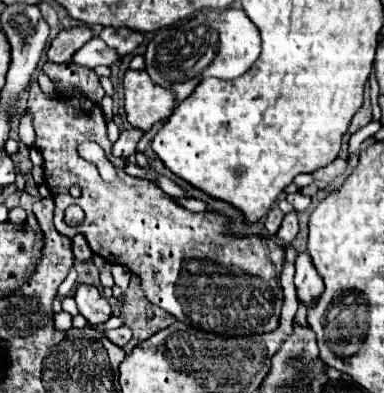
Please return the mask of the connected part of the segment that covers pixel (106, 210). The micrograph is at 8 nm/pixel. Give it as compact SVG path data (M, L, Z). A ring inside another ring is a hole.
M33 81L29 89L29 105L33 111L33 129L35 129L35 147L43 155L43 171L45 171L45 183L51 189L53 201L55 201L55 229L63 235L73 239L77 233L81 233L91 251L105 261L113 261L119 265L125 265L131 273L141 277L143 291L151 303L163 307L167 313L175 315L179 321L209 329L217 329L225 335L247 335L255 331L275 331L279 327L279 315L281 315L281 303L283 303L283 291L279 283L279 263L283 263L283 249L265 237L231 237L227 229L221 225L221 217L215 213L191 213L183 207L179 207L169 195L165 195L155 183L129 177L123 171L125 161L115 159L111 155L111 143L107 139L107 122L103 119L103 111L97 103L93 103L87 95L65 95L65 93L43 93L39 83ZM83 141L95 141L105 151L105 157L113 163L117 179L105 181L101 179L97 167L77 155L77 145ZM79 185L83 189L83 197L73 199L69 195L69 187ZM69 205L79 205L85 211L85 221L79 227L67 227L63 223L63 209ZM251 301L257 301L259 305L269 303L271 305L271 317L257 317L257 307L251 305Z

